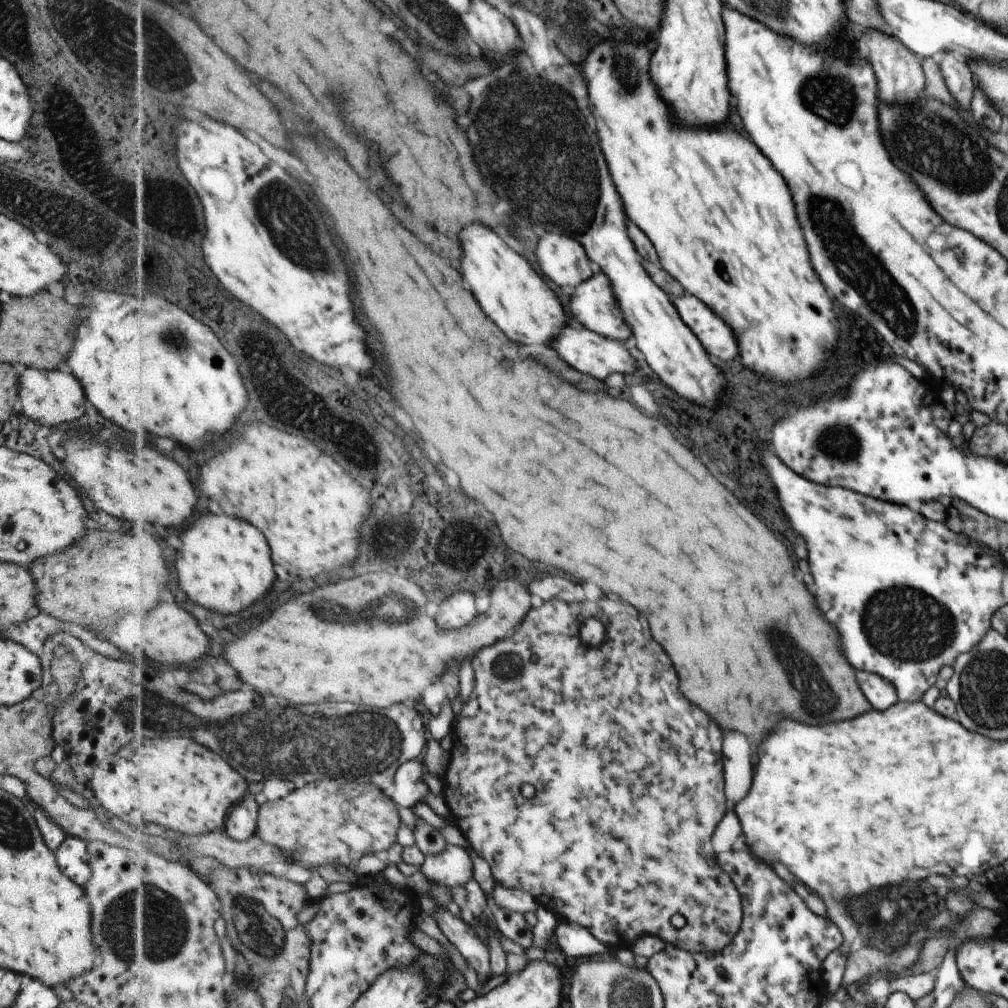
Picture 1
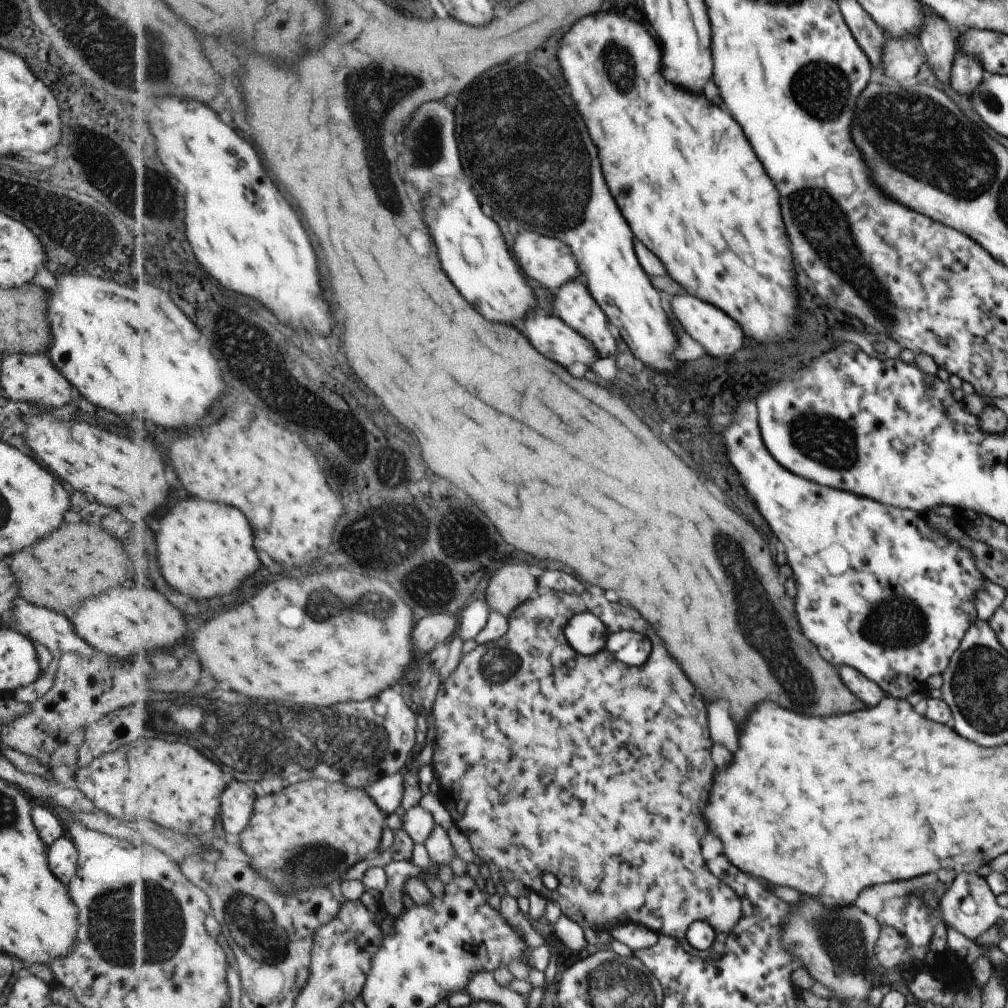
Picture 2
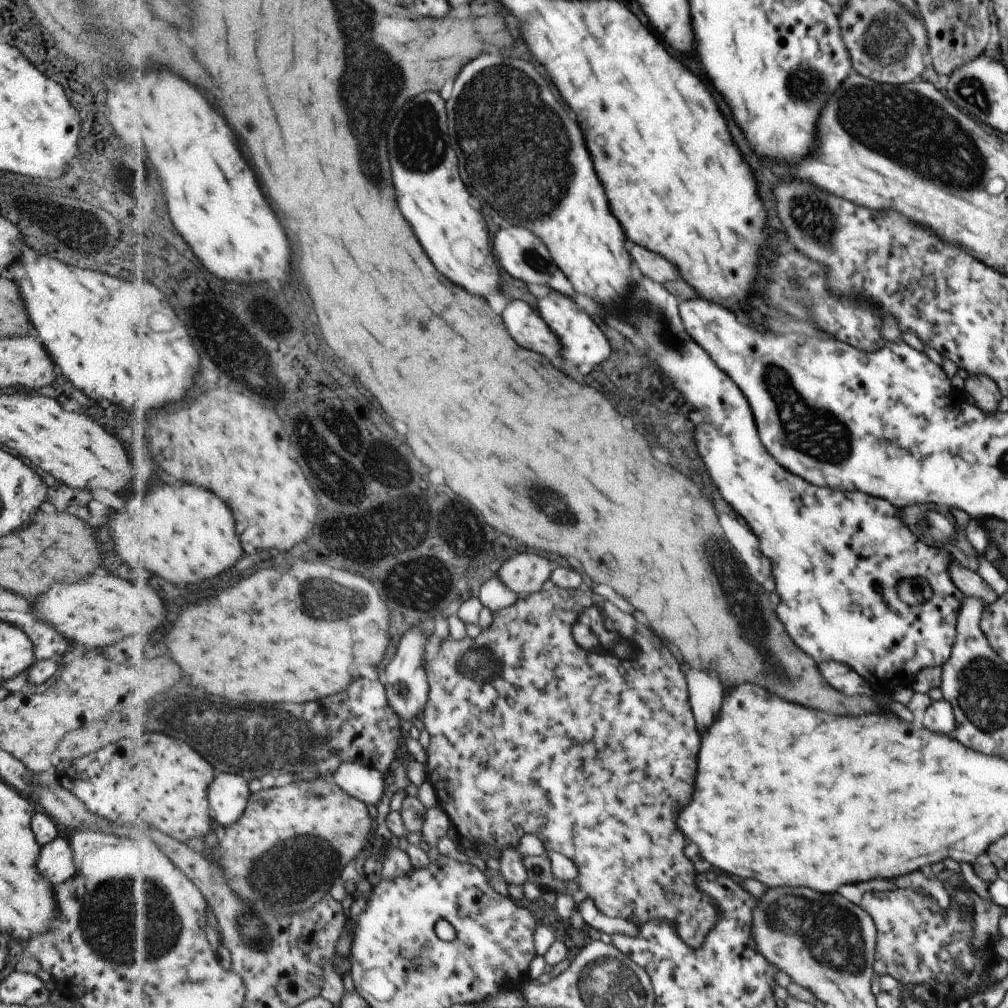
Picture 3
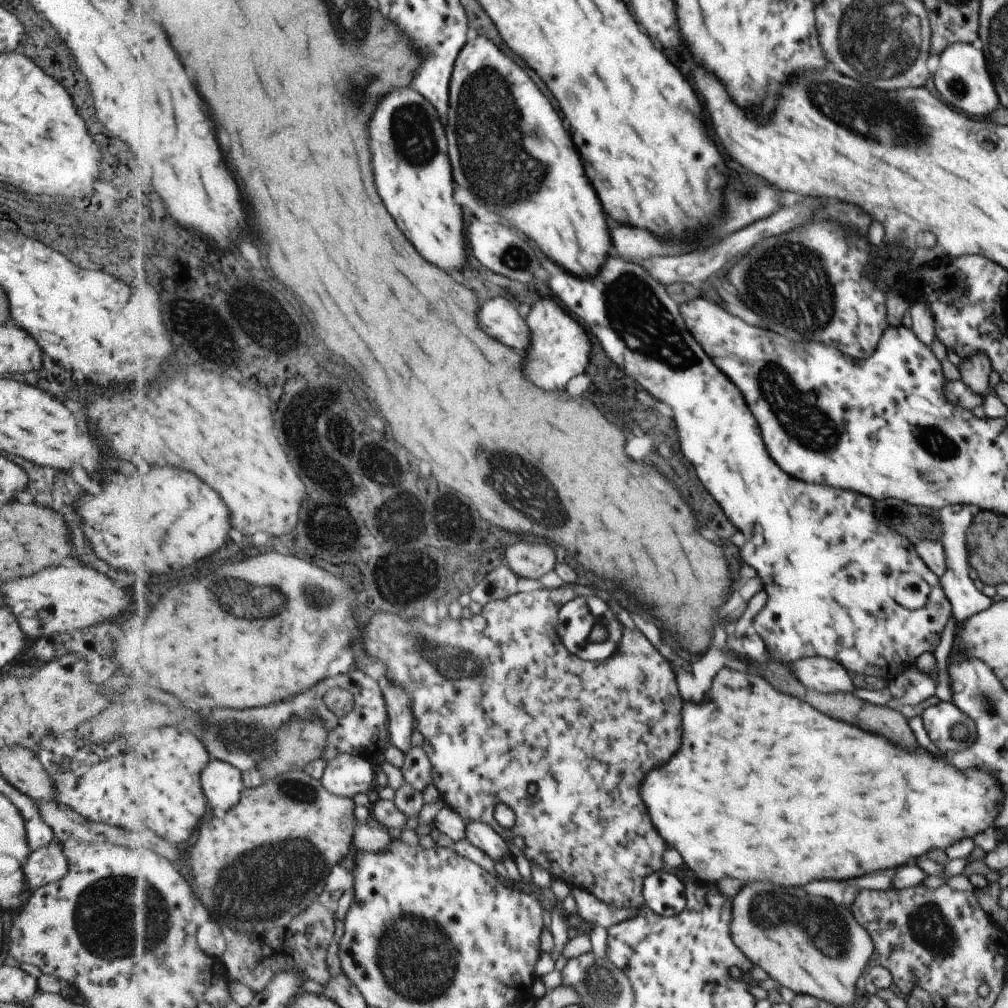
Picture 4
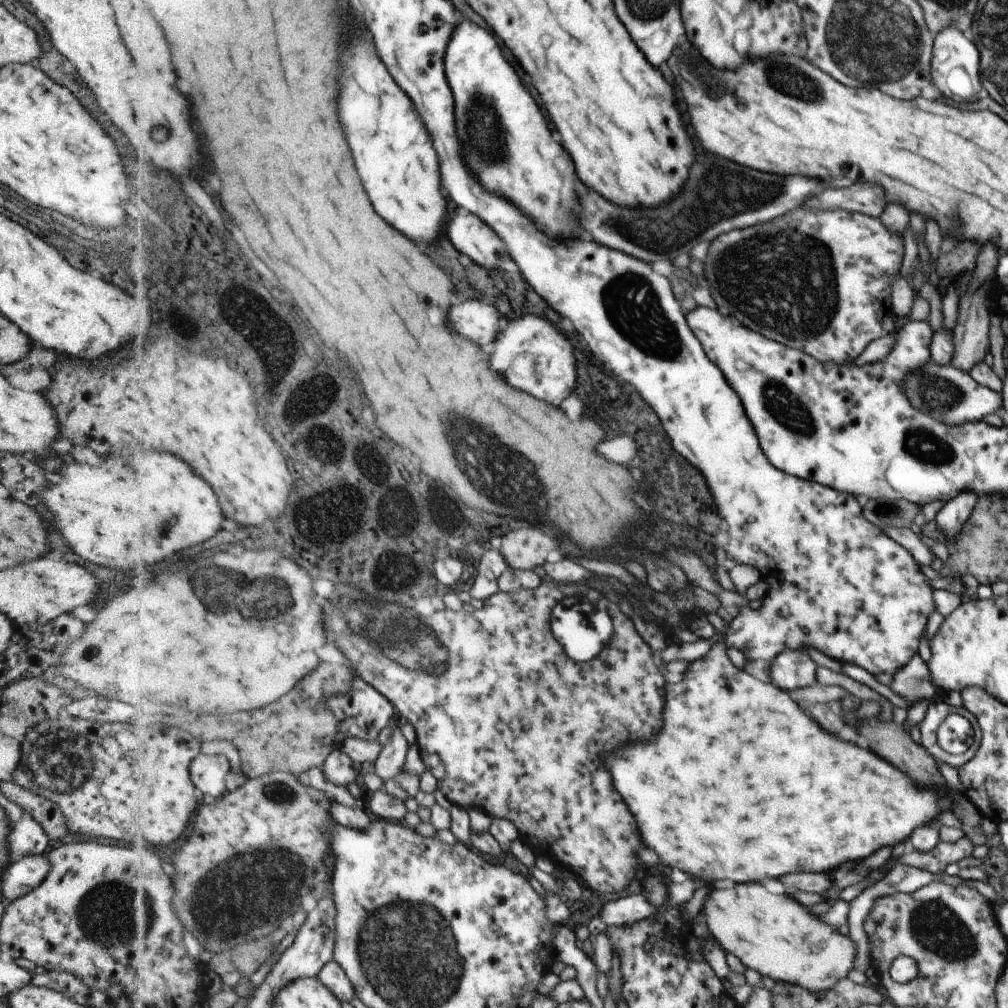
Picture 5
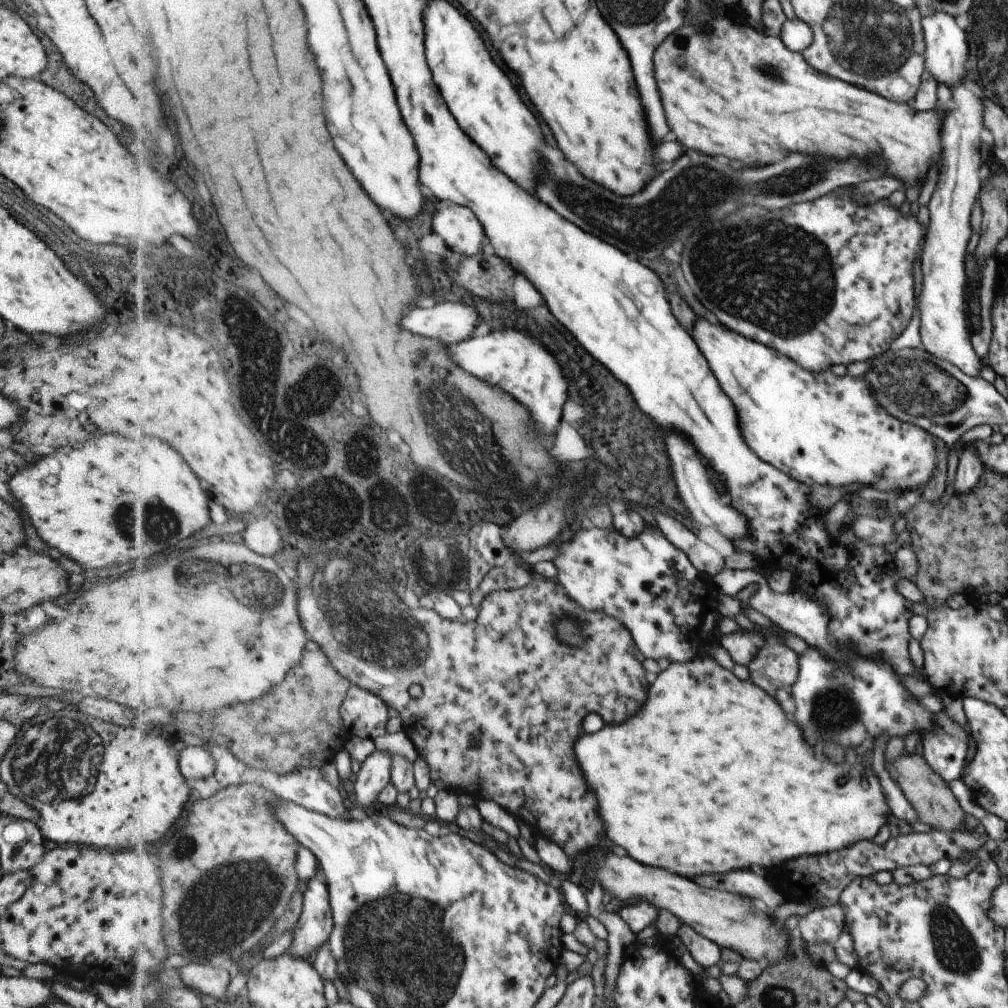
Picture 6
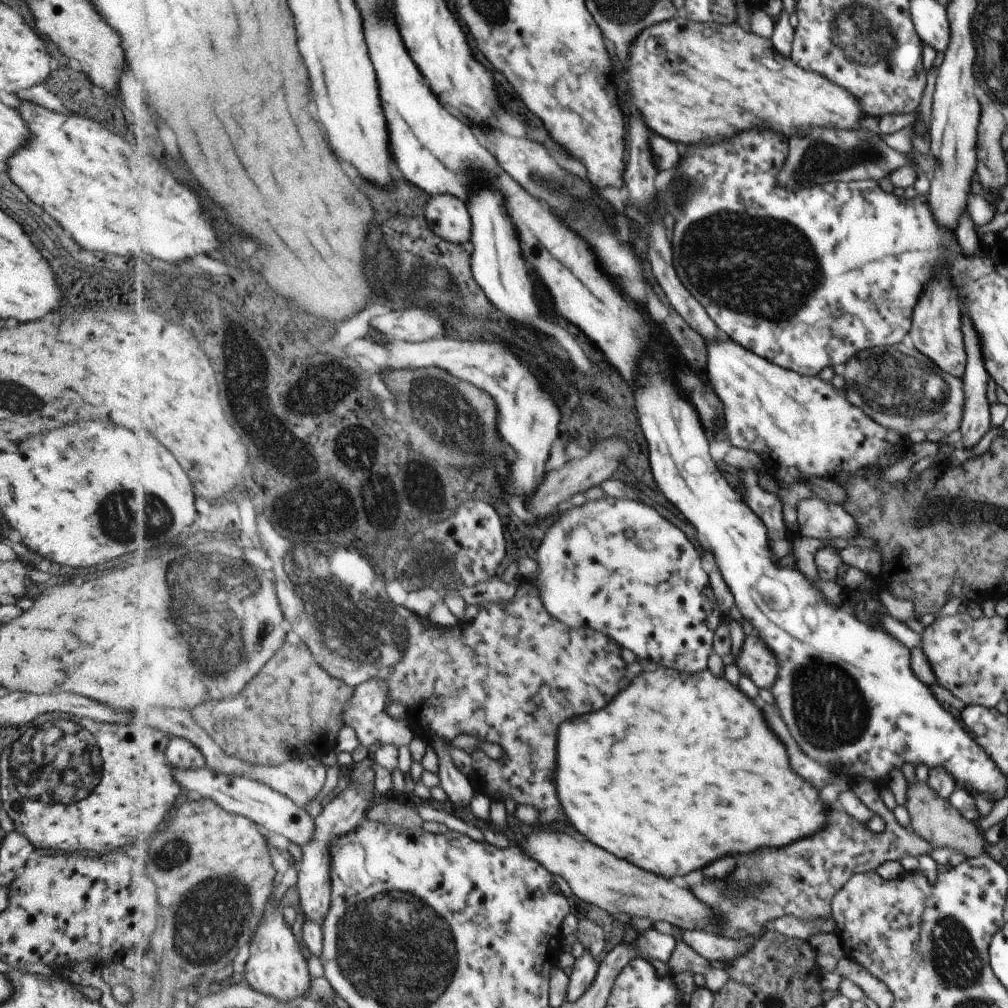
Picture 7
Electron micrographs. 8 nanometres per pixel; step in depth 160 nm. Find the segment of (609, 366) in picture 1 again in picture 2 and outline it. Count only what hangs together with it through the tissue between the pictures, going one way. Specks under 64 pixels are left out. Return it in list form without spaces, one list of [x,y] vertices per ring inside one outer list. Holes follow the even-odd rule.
[[[531,312],[525,320],[525,334],[535,348],[565,368],[577,362],[593,366],[599,360],[598,348],[583,334],[573,332],[560,316]]]

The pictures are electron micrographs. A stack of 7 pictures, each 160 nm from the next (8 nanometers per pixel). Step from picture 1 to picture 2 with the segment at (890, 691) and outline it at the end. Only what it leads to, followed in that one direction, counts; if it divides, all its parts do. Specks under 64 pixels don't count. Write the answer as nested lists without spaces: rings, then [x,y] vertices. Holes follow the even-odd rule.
[[[841,665],[837,669],[843,684],[866,706],[875,706],[885,697],[881,688],[872,680],[865,678],[865,675],[858,670],[845,665]]]

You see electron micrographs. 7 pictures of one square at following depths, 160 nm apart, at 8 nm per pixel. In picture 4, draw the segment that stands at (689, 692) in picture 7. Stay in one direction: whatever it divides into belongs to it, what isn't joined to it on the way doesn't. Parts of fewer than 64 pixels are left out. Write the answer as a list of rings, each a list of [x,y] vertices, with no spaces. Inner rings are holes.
[[[724,668],[723,672],[716,676],[713,690],[709,692],[705,702],[683,706],[683,718],[683,748],[667,766],[653,770],[647,776],[647,782],[643,784],[643,800],[647,800],[647,806],[651,808],[651,818],[655,820],[655,826],[669,842],[669,846],[677,846],[677,850],[685,856],[689,868],[705,882],[721,882],[723,878],[737,878],[747,882],[769,880],[791,888],[803,886],[813,880],[847,880],[875,870],[901,867],[901,864],[914,862],[918,856],[929,851],[943,851],[962,838],[972,839],[976,834],[993,828],[994,820],[998,818],[1006,799],[999,781],[988,772],[975,767],[960,771],[954,765],[949,766],[950,763],[945,757],[935,758],[921,747],[915,752],[897,748],[883,736],[863,732],[853,724],[845,724],[819,714],[809,704],[799,702],[799,698],[775,690],[765,677],[753,676],[753,673],[747,674],[747,671]]]

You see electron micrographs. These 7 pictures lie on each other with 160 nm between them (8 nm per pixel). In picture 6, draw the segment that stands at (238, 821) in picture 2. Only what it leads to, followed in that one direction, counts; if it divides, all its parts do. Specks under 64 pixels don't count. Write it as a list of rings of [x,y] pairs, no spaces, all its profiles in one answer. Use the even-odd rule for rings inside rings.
[[[189,745],[180,754],[180,764],[183,774],[189,780],[207,780],[215,774],[215,758],[213,753],[203,745],[201,747]]]

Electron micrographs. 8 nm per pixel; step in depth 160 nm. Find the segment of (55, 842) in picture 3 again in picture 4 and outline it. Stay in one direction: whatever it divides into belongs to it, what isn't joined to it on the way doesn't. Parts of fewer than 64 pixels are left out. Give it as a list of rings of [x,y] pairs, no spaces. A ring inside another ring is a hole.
[[[53,843],[29,852],[23,864],[24,881],[29,891],[58,881],[67,871],[67,859],[62,848]]]

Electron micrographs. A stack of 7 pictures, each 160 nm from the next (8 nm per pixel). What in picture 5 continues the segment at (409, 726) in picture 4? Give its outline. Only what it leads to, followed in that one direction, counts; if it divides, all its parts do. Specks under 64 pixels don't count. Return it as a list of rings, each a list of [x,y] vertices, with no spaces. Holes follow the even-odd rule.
[[[397,725],[394,730],[389,742],[382,748],[381,754],[375,762],[375,774],[385,783],[404,770],[410,748],[407,738],[401,732],[401,725]]]

